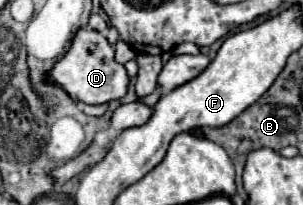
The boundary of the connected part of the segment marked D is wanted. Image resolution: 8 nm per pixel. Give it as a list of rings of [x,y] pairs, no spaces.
[[[83,27],[73,39],[71,49],[61,57],[55,67],[49,71],[49,81],[61,85],[75,101],[99,105],[109,103],[113,99],[121,99],[127,93],[129,87],[129,75],[123,65],[119,65],[113,59],[115,49],[109,45],[109,41],[95,29]]]

